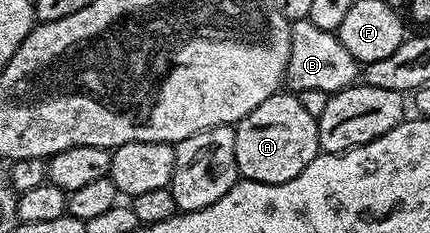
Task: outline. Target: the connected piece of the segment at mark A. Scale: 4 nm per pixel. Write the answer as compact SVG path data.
M277 93L272 95L258 109L251 111L245 119L235 124L234 157L236 170L243 178L252 179L255 183L281 183L290 181L310 165L316 156L321 154L320 138L318 137L317 118L306 113L297 96L292 93Z

